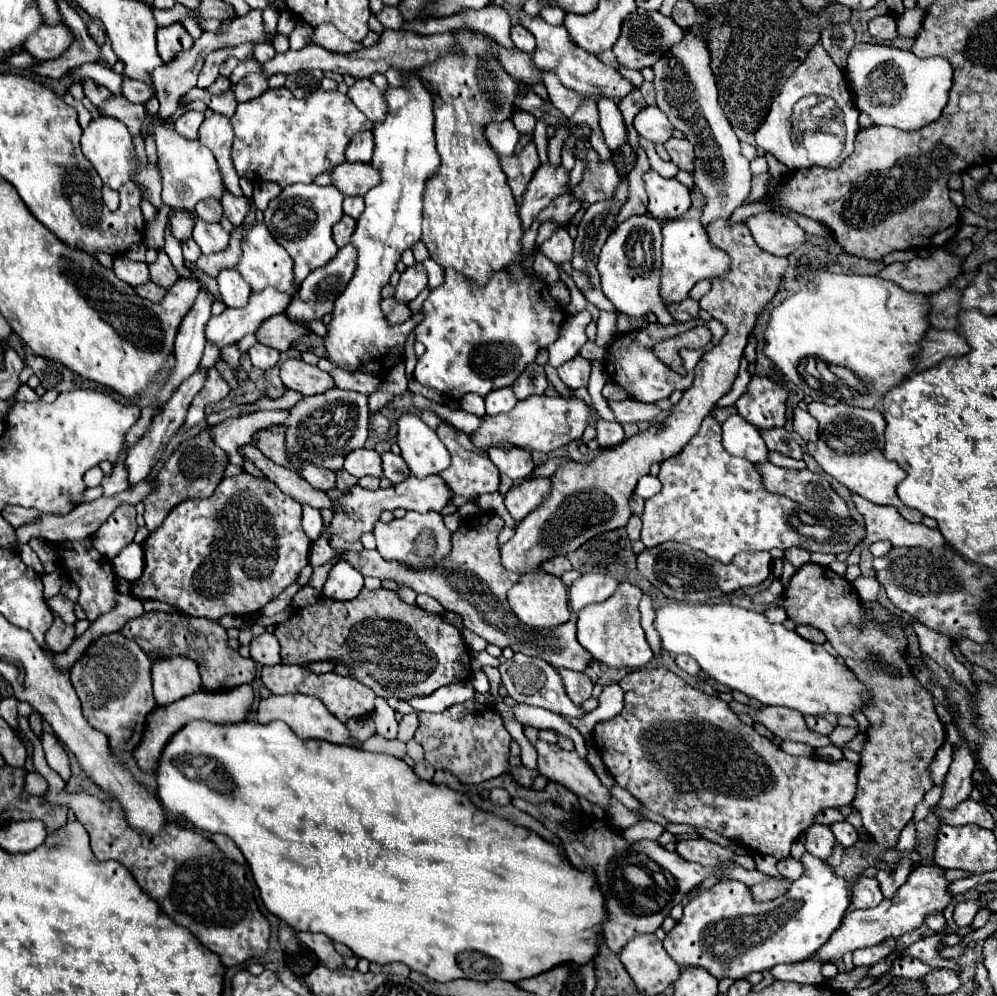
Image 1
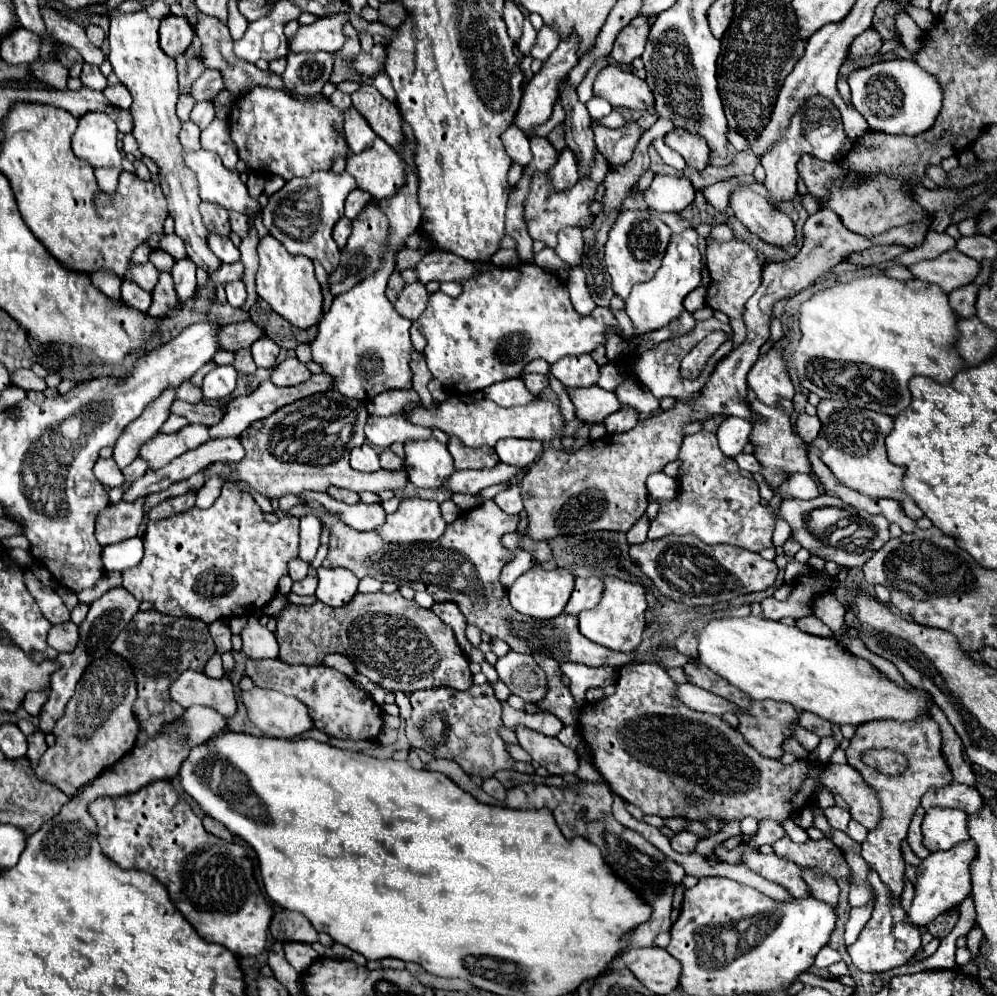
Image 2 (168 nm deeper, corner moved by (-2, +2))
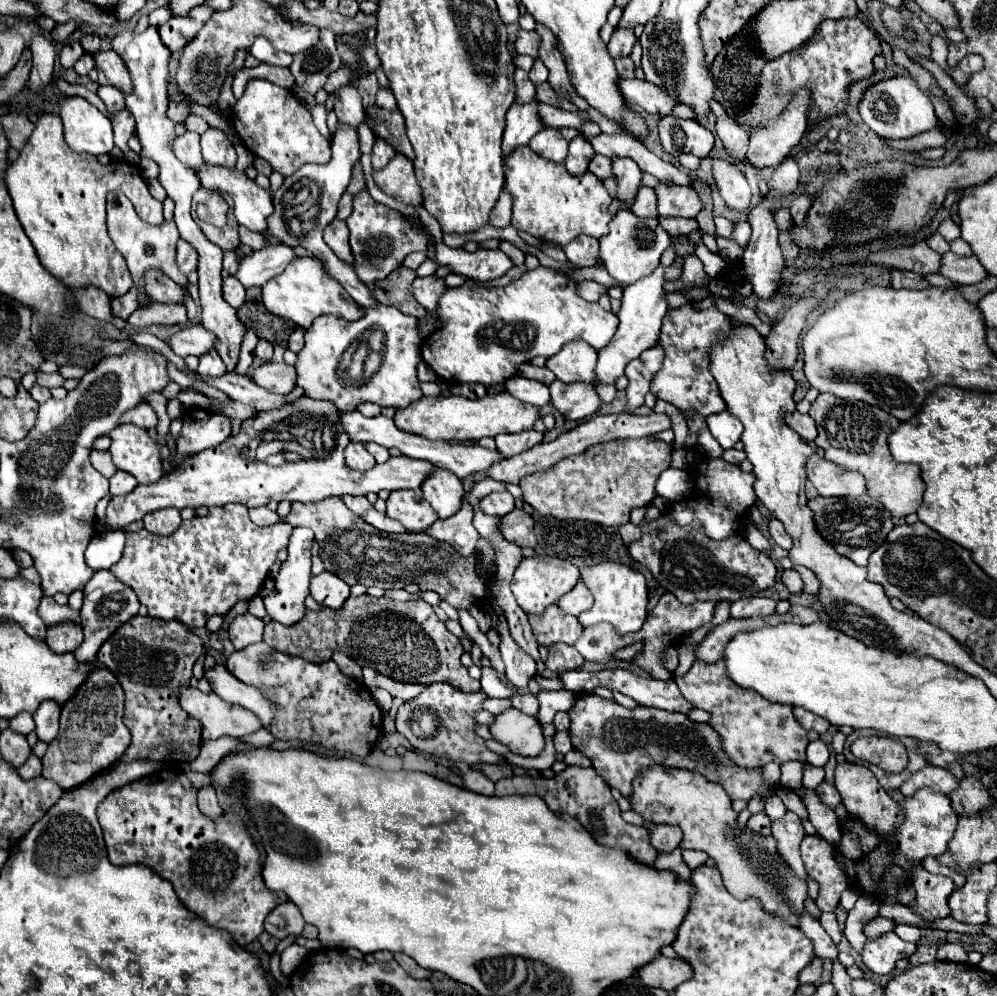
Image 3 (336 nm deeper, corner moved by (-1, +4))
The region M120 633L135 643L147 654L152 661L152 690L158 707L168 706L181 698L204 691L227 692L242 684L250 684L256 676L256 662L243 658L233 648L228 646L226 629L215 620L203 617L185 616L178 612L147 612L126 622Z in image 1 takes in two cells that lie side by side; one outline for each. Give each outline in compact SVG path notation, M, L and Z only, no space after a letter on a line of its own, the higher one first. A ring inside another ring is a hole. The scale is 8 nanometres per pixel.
M147 612L126 622L120 633L135 643L151 661L162 658L185 657L196 662L204 691L227 692L242 684L250 684L256 676L256 662L243 658L228 646L226 629L215 620L185 616L178 612Z
M185 657L152 661L152 690L158 707L203 690L196 662Z

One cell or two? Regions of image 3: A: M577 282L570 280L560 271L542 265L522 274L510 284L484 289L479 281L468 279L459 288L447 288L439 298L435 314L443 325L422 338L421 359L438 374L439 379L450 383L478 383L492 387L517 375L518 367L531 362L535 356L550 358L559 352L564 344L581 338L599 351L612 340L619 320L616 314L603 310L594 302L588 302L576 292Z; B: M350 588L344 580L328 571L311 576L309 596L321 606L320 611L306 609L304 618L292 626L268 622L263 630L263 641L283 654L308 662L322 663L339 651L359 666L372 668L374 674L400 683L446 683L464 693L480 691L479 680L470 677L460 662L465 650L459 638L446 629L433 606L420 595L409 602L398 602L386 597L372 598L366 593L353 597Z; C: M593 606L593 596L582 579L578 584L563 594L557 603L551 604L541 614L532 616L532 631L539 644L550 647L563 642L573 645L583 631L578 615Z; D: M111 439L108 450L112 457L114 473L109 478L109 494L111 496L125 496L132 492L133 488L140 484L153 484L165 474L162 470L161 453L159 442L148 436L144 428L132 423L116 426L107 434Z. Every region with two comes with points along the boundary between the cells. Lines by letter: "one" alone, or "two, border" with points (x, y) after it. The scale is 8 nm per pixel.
A: one
B: two, border (350, 595), (336, 609), (321, 607)
C: two, border (557, 603), (564, 612), (577, 617)
D: two, border (114, 470), (128, 471), (139, 482)

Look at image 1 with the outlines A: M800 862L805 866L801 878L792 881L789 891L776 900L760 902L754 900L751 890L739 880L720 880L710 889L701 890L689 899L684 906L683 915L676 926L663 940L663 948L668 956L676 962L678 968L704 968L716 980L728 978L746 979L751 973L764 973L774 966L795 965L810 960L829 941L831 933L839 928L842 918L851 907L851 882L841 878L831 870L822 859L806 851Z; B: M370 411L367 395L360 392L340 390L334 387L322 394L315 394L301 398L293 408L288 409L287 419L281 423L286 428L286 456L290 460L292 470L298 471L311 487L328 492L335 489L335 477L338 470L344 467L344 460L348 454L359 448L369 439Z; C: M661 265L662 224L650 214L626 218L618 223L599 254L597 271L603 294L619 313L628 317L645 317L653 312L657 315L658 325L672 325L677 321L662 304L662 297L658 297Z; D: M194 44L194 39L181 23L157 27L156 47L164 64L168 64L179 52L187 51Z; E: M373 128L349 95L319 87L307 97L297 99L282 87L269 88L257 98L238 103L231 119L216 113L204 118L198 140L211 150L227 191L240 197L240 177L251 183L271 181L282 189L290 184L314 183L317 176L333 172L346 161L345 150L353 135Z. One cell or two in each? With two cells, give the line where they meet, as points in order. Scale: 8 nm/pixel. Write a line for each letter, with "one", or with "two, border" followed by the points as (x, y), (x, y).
A: one
B: two, border (299, 471), (307, 462), (335, 471)
C: one
D: one
E: two, border (230, 119), (234, 133), (231, 145), (231, 161), (240, 176)

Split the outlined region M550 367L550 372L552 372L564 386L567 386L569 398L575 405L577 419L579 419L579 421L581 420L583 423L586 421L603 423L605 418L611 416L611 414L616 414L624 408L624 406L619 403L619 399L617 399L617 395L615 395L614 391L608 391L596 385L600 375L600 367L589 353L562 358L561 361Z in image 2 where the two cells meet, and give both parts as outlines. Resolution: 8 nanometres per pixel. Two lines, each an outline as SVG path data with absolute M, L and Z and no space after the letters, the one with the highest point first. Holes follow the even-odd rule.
M589 353L562 358L550 367L550 372L567 388L596 385L600 375L600 367Z
M597 385L568 388L567 392L575 405L577 419L583 423L586 421L603 423L605 418L624 408L614 391L599 388Z

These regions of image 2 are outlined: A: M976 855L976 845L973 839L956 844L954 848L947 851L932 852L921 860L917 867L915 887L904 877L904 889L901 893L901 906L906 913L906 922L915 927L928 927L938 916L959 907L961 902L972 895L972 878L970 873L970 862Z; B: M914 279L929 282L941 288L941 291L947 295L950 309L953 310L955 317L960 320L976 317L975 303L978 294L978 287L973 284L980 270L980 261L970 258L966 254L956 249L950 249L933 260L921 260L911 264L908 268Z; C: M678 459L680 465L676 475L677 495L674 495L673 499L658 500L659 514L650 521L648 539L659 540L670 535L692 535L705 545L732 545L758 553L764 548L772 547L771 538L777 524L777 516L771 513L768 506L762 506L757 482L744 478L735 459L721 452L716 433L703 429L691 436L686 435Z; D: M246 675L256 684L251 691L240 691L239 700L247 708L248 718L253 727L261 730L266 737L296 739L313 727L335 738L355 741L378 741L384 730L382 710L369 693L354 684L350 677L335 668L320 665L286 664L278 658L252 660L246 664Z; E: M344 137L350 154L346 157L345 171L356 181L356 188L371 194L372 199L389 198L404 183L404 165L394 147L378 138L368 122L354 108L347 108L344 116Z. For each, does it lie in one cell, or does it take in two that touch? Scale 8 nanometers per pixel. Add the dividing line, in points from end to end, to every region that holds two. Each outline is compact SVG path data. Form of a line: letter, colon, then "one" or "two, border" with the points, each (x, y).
A: two, border (915, 887), (907, 910), (908, 912)
B: two, border (972, 283), (960, 285), (946, 294)
C: one
D: two, border (257, 687), (275, 689), (300, 699), (307, 706), (314, 726)
E: two, border (377, 137), (371, 146), (363, 152), (350, 153)

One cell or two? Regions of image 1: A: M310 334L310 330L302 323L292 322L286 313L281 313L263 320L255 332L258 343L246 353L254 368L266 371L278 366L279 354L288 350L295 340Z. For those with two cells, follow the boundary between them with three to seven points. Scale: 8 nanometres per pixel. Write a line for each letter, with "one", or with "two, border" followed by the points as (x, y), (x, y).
A: two, border (258, 343), (274, 347), (280, 352)

